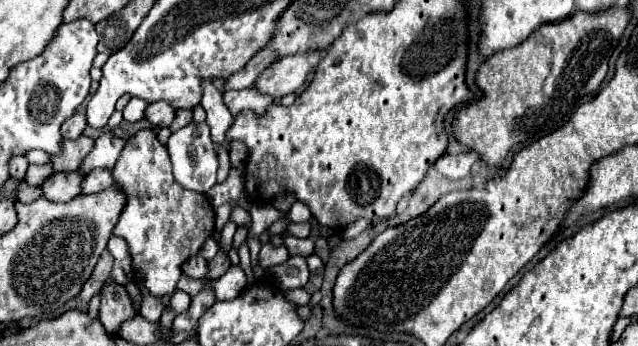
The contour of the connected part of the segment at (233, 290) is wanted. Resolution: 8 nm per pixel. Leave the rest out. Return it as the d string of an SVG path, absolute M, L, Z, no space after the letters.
M230 267L224 275L222 275L222 295L216 295L216 301L230 301L234 297L238 297L242 293L242 289L246 287L246 273L242 271L242 267Z

